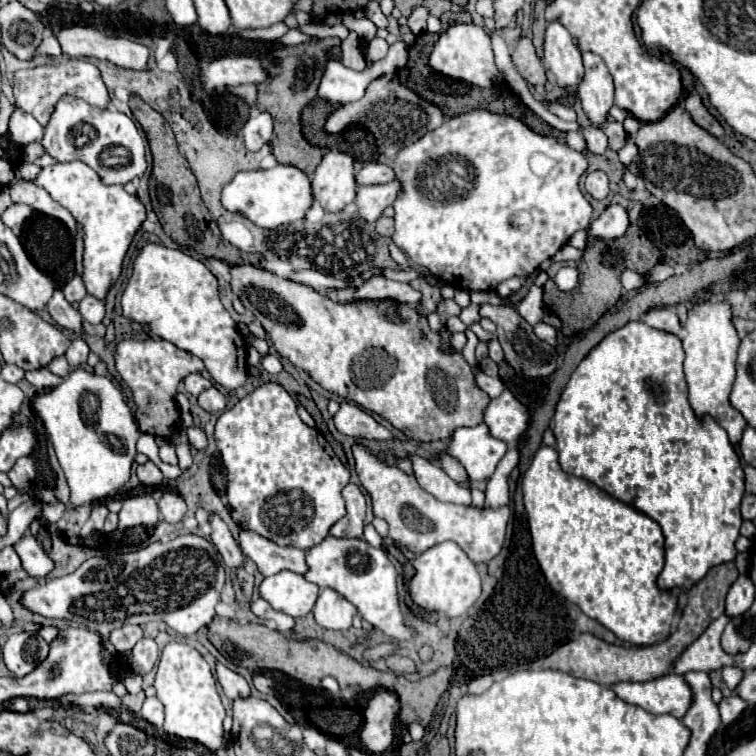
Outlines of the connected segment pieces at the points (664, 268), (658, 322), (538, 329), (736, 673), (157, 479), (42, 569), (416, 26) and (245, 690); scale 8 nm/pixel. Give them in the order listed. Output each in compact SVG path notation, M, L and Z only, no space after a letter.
M661 262L661 264L657 264L657 266L647 274L647 280L651 280L651 282L661 282L661 280L667 280L669 276L673 276L673 266Z
M655 308L643 316L643 322L655 330L663 330L667 334L677 334L681 330L679 318L671 308Z
M537 324L535 326L535 334L537 334L537 338L539 340L543 340L543 342L547 342L547 344L553 344L553 346L557 346L557 330L553 328L553 326L549 326L549 324Z
M731 666L731 668L723 668L721 672L723 672L723 680L725 680L725 684L729 686L729 690L737 690L739 682L743 680L743 670Z
M147 460L147 462L141 464L141 466L137 466L137 476L139 476L139 480L141 480L143 484L147 484L147 486L159 486L159 484L163 482L161 470L159 470L157 464L151 462L151 460Z
M23 538L15 544L17 554L21 556L23 570L33 578L45 578L53 568L55 562L49 558L49 554L35 542L35 538Z
M417 6L417 8L411 10L411 16L407 18L407 20L409 20L407 24L409 24L409 28L411 28L413 34L421 34L421 32L425 32L427 16L429 16L429 8L425 8L425 6Z
M217 664L217 680L229 700L251 696L251 690L249 690L249 684L245 682L245 678L239 676L237 672L225 668L223 664Z

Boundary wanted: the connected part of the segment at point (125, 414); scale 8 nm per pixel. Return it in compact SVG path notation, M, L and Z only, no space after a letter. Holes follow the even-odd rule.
M79 368L79 370L73 370L57 388L35 396L35 400L31 402L35 414L41 418L49 434L49 440L53 442L55 454L59 458L59 464L71 488L71 496L66 503L67 508L77 508L86 504L85 502L109 498L117 494L121 486L129 480L131 464L137 456L135 444L143 432L139 430L137 418L129 408L125 394L123 396L121 394L123 390L109 376L97 376L95 372L87 372ZM87 390L93 394L99 394L99 400L101 400L101 418L91 426L81 418L81 406L79 406L79 398ZM107 434L125 436L125 452L115 452L109 446Z

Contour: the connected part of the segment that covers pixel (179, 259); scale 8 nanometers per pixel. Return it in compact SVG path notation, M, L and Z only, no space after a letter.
M145 244L139 252L139 256L133 262L133 274L123 290L123 298L121 298L121 308L123 308L123 316L137 322L137 324L147 324L151 328L151 334L173 342L177 348L187 350L191 354L195 354L197 358L201 358L205 362L207 372L211 374L211 378L229 388L241 388L247 380L247 344L243 340L243 336L237 332L237 324L235 320L229 316L229 312L223 308L221 300L219 300L219 290L217 290L217 278L213 276L213 272L199 262L197 258L185 254L179 248L167 248L163 244Z

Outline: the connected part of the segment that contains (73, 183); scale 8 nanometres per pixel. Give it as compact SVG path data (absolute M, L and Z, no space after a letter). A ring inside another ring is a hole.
M79 160L45 166L41 168L41 172L33 182L45 188L49 196L61 206L65 206L73 214L73 218L81 224L84 242L83 280L91 296L105 300L110 287L121 274L123 258L129 244L135 232L139 230L141 222L145 220L145 206L139 202L139 198L127 194L121 184L113 184L113 186L101 184L99 176ZM95 272L97 272L97 280L95 280Z

